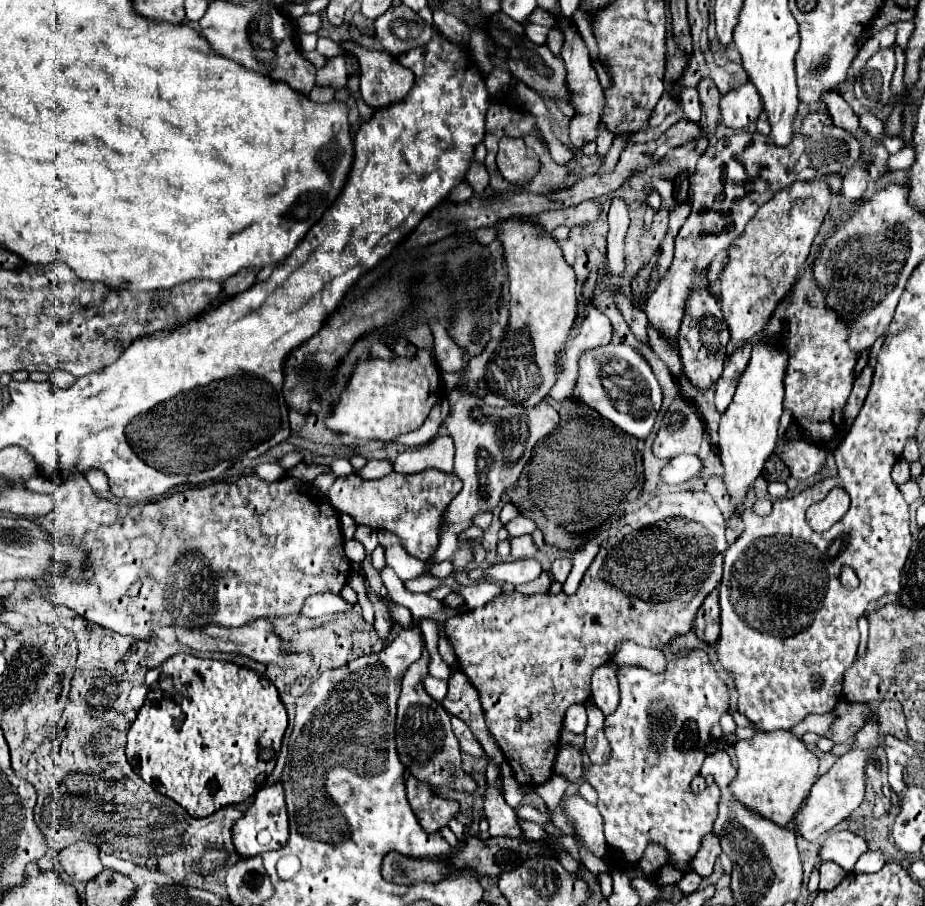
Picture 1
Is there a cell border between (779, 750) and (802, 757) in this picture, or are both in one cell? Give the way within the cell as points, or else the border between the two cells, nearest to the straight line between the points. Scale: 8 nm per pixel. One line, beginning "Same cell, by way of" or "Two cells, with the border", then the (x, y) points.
Same cell, by way of (799, 758)

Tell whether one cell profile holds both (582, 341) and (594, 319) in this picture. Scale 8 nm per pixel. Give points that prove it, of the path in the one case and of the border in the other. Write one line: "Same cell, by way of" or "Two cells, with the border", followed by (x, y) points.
Same cell, by way of (596, 333)

